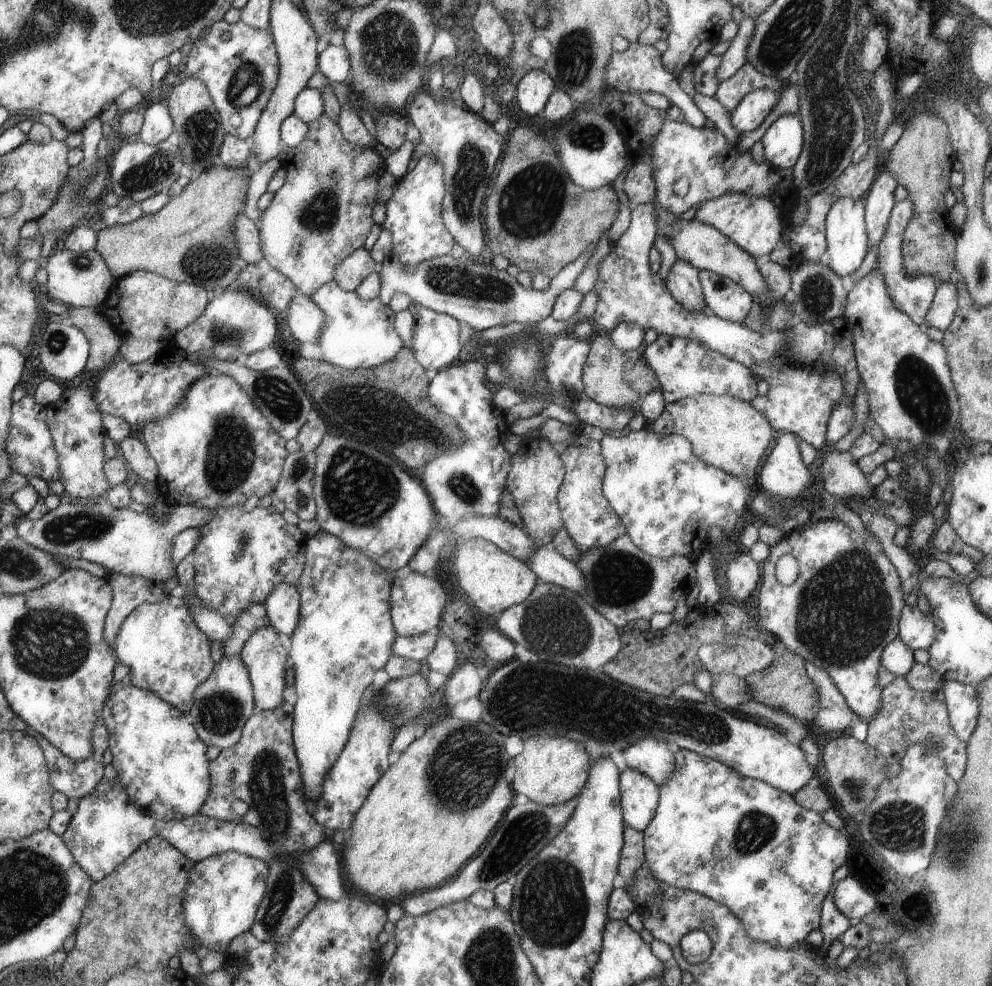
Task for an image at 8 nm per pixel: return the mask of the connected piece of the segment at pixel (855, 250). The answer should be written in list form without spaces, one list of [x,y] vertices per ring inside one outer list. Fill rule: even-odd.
[[[850,197],[838,199],[830,207],[825,223],[825,235],[828,237],[828,251],[824,260],[838,276],[846,278],[861,268],[861,264],[864,262],[869,250],[868,222],[865,220],[865,201]]]

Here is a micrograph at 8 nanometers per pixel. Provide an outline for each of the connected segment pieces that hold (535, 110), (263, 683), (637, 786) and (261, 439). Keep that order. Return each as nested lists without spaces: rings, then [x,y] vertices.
[[[530,70],[517,84],[516,102],[522,112],[536,116],[542,112],[550,95],[557,89],[555,80],[548,73]]]
[[[272,626],[255,630],[245,642],[240,655],[252,678],[256,710],[274,710],[280,707],[284,700],[284,688],[287,687],[284,676],[286,676],[286,660],[288,660],[288,652],[286,648],[282,648],[280,636],[272,630]]]
[[[630,768],[622,772],[620,785],[625,824],[643,832],[657,812],[659,785],[652,777]]]
[[[216,371],[192,384],[182,404],[172,415],[146,423],[141,428],[139,437],[156,461],[159,470],[157,482],[161,484],[160,495],[169,507],[194,505],[212,511],[218,506],[244,506],[251,496],[259,499],[267,494],[272,496],[282,478],[282,466],[285,466],[288,458],[284,437],[273,429],[265,413],[258,410],[249,393],[233,377]]]

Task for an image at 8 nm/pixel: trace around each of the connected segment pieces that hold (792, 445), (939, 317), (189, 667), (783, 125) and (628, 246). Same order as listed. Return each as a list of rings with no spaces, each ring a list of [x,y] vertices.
[[[784,433],[779,437],[763,466],[758,482],[774,496],[796,500],[812,486],[810,470],[800,456],[800,438],[794,433]]]
[[[953,280],[937,285],[932,304],[925,316],[928,327],[944,332],[951,324],[957,309],[958,288]]]
[[[173,593],[158,603],[142,603],[137,606],[120,625],[113,649],[117,662],[130,668],[126,683],[148,692],[156,693],[183,713],[193,708],[196,690],[214,672],[214,662],[210,658],[210,642],[202,629],[198,628],[185,600]]]
[[[798,113],[781,115],[770,125],[761,140],[766,161],[776,168],[793,168],[805,144],[801,117]]]
[[[642,203],[631,210],[631,223],[616,242],[610,242],[610,253],[599,266],[600,278],[593,289],[599,296],[595,313],[590,317],[597,332],[610,332],[618,324],[633,322],[642,328],[654,328],[660,335],[698,339],[708,348],[722,353],[740,364],[765,367],[803,365],[826,369],[827,365],[844,380],[845,399],[832,412],[828,422],[828,442],[832,445],[848,434],[854,422],[854,401],[861,375],[857,369],[857,357],[853,345],[853,324],[842,315],[823,323],[798,321],[792,331],[781,335],[780,331],[758,332],[744,323],[724,320],[714,314],[692,313],[684,308],[669,292],[659,273],[653,273],[649,265],[649,252],[658,234],[657,212],[654,203]]]

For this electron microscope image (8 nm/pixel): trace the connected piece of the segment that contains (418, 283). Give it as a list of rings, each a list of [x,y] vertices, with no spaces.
[[[593,245],[586,252],[586,256],[580,256],[573,263],[562,268],[556,276],[551,278],[550,286],[543,291],[522,286],[507,271],[497,269],[490,261],[474,261],[466,257],[454,258],[448,254],[423,260],[408,272],[396,255],[389,256],[383,260],[378,270],[381,277],[381,289],[378,297],[382,303],[389,305],[396,292],[404,292],[411,298],[412,303],[439,313],[449,314],[471,326],[475,331],[483,331],[492,326],[507,325],[510,322],[533,324],[551,314],[556,298],[564,290],[573,289],[587,260],[594,253],[595,246]]]

